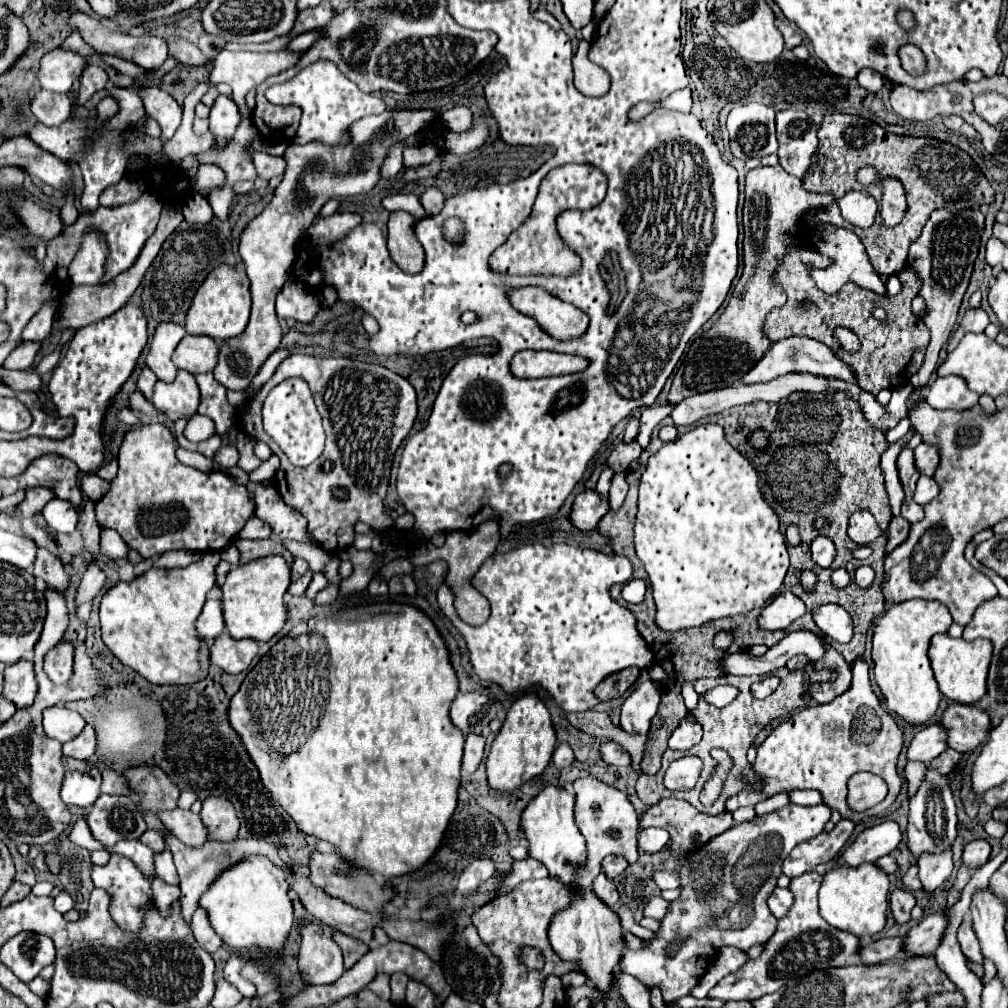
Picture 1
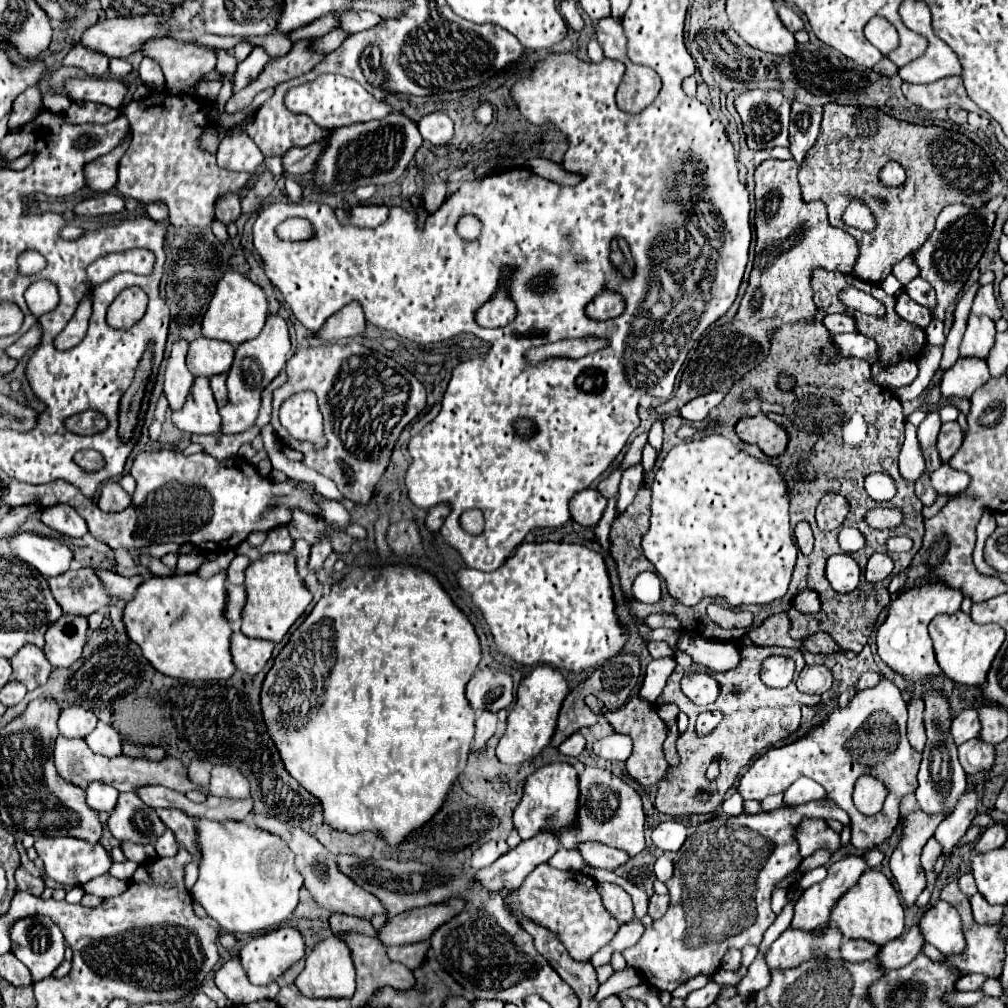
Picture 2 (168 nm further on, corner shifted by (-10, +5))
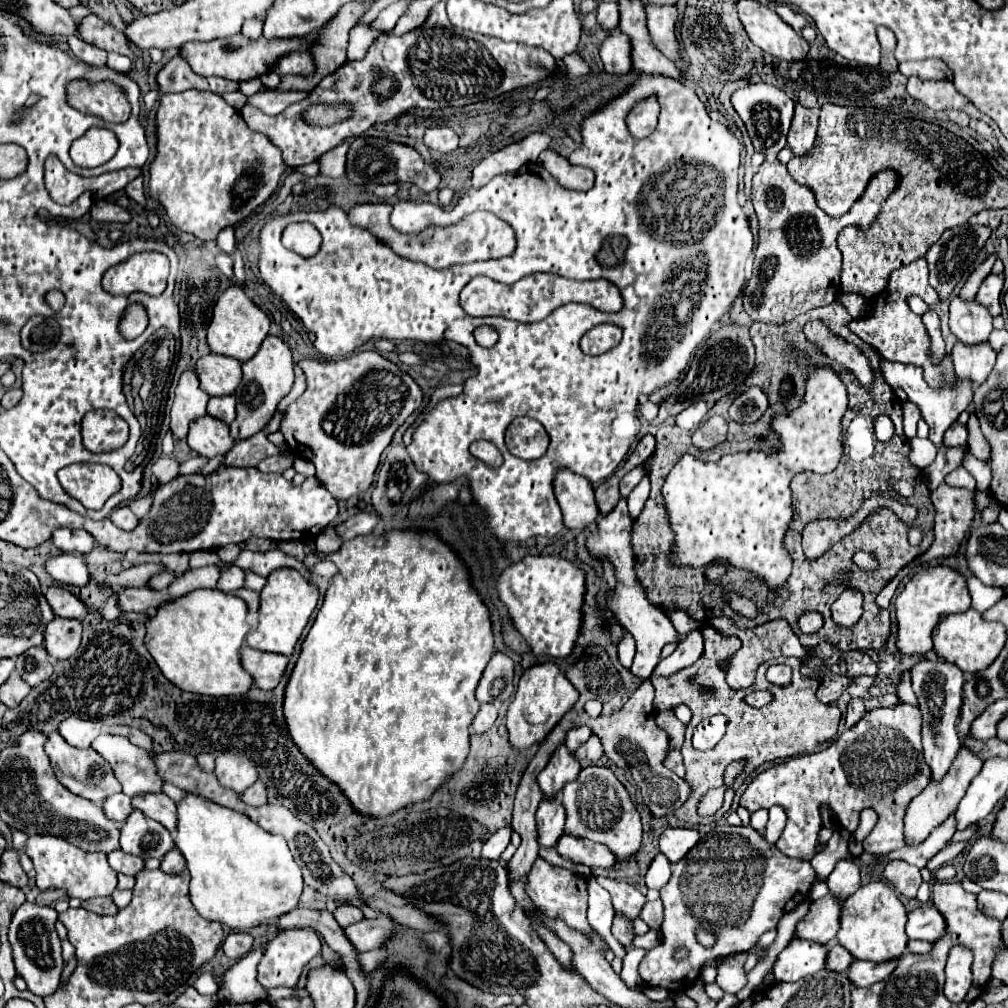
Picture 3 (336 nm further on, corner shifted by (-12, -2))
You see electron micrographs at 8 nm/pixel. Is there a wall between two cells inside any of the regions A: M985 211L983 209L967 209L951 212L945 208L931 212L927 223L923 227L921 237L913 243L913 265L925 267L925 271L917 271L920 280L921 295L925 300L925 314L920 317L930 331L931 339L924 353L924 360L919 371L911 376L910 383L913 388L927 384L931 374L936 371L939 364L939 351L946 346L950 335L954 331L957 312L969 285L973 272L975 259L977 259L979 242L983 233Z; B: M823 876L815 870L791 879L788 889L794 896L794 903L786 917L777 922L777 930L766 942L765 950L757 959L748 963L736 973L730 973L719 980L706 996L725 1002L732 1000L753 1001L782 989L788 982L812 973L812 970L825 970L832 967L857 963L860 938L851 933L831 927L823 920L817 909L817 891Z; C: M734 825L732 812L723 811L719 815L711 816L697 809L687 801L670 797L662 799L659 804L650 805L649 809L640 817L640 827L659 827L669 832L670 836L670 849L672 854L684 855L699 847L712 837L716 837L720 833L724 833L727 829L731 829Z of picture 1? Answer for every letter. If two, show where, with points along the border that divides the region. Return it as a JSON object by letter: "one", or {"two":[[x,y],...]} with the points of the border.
{"A":"one","B":"one","C":"one"}

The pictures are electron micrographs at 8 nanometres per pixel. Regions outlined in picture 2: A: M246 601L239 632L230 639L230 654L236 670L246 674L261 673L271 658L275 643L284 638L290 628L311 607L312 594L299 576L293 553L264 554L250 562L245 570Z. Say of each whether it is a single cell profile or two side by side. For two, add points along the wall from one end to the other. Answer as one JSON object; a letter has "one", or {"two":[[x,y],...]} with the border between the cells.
{"A":{"two":[[239,631],[248,637],[263,638],[274,643]]}}

